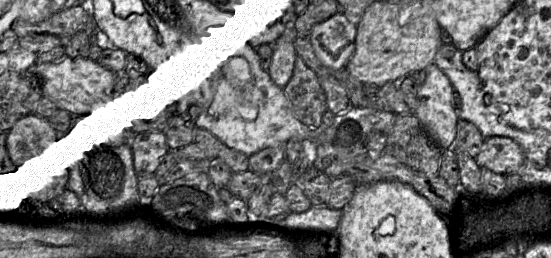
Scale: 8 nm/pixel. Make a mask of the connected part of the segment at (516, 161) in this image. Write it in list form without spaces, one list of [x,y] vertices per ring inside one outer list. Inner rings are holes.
[[[492,136],[485,139],[482,150],[475,159],[480,167],[507,175],[518,172],[524,163],[524,152],[512,138]]]

